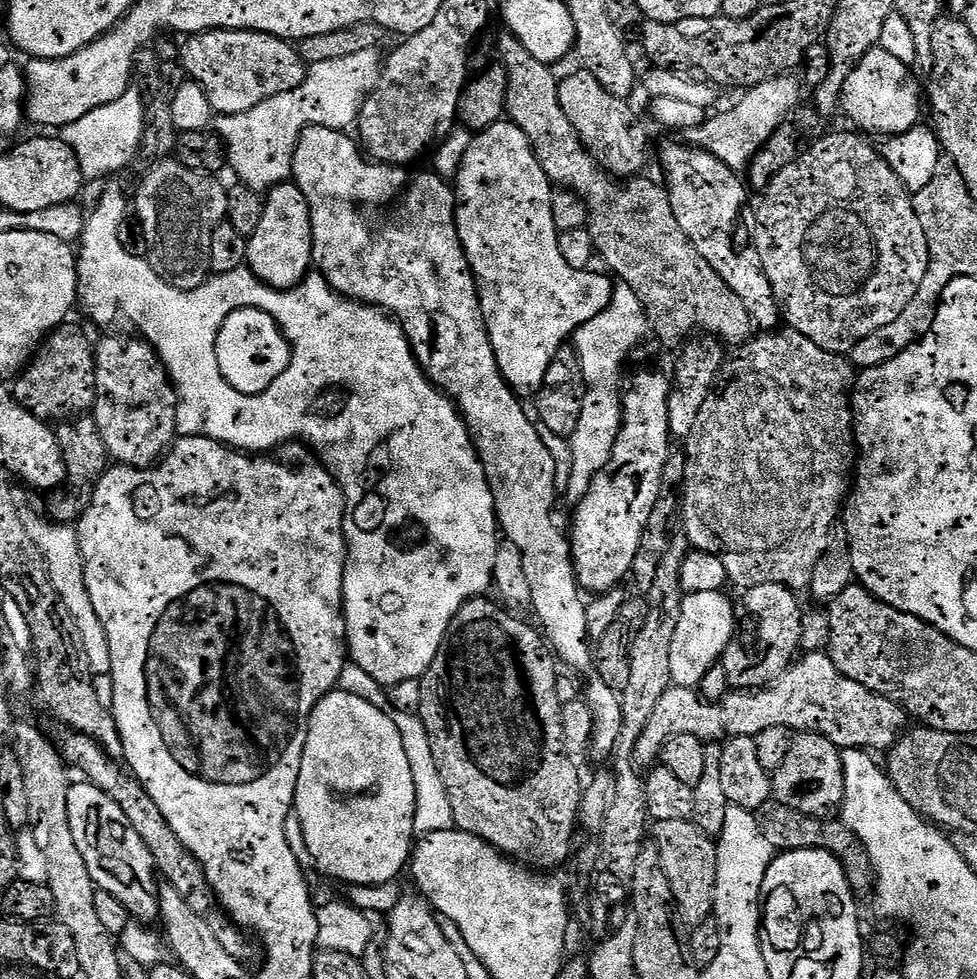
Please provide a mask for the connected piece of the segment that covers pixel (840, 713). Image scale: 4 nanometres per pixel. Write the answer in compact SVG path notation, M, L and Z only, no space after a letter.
M820 650L820 652L810 653L809 656L803 656L801 655L791 668L787 668L768 687L757 690L732 690L715 702L701 696L696 688L675 686L668 688L666 694L662 694L662 699L658 701L658 706L654 706L654 714L650 714L650 722L646 722L642 730L642 738L638 738L634 757L637 765L655 765L659 761L660 751L666 746L666 742L670 742L670 738L678 738L678 734L694 734L694 738L705 742L720 742L734 736L755 737L770 726L786 726L795 733L822 734L830 738L830 742L834 742L841 750L862 748L876 754L887 753L900 741L901 736L905 735L910 724L910 717L902 705L882 694L874 694L866 690L866 686L858 686L858 682L843 676L838 666L834 666L834 662L828 657L827 651Z

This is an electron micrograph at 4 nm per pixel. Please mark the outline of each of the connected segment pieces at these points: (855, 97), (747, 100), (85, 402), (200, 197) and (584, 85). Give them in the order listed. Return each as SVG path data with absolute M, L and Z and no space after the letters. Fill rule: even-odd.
M882 47L872 48L846 80L842 108L861 133L887 138L919 125L922 88L913 69Z
M791 75L780 76L778 79L772 79L770 82L760 83L754 88L747 89L741 95L743 97L732 108L708 119L706 122L704 122L704 117L706 117L705 109L694 106L691 103L683 103L669 98L658 97L651 101L652 116L662 127L673 128L676 132L683 132L681 136L683 143L689 144L693 148L702 149L704 152L712 153L720 161L724 162L726 166L742 172L745 171L744 168L753 165L757 153L776 133L777 129L787 123L787 120L791 117L789 115L800 100L801 83L798 80L797 83L794 79L796 78Z
M65 322L40 345L32 363L15 381L14 395L20 404L45 422L72 422L96 406L96 350L78 325Z
M175 158L154 165L145 174L136 192L136 212L148 236L147 259L159 279L187 292L204 287L213 275L210 242L214 242L214 230L225 223L228 194L215 175L190 170Z
M587 70L579 71L559 81L558 98L562 102L562 110L566 110L566 118L570 118L584 147L595 156L604 171L612 173L617 178L639 177L643 173L640 171L643 170L644 163L648 160L648 136L644 133L635 110L631 108L631 103L627 99L620 99L610 94L610 91L606 90Z

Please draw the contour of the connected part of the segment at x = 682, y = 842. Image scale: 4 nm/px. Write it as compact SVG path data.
M657 820L651 825L650 836L661 854L661 864L673 890L675 911L679 919L681 916L688 926L695 926L709 919L713 915L716 903L717 841L706 835L691 820L678 822Z

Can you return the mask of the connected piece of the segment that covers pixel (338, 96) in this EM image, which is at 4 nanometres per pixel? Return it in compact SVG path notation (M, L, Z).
M380 48L362 50L330 62L318 62L309 67L308 77L294 90L274 94L274 98L258 102L254 110L220 116L214 128L228 150L228 162L236 171L239 183L264 194L269 188L291 181L294 154L302 133L313 126L351 129L351 124L353 127L359 121L364 101L376 88L381 71Z

